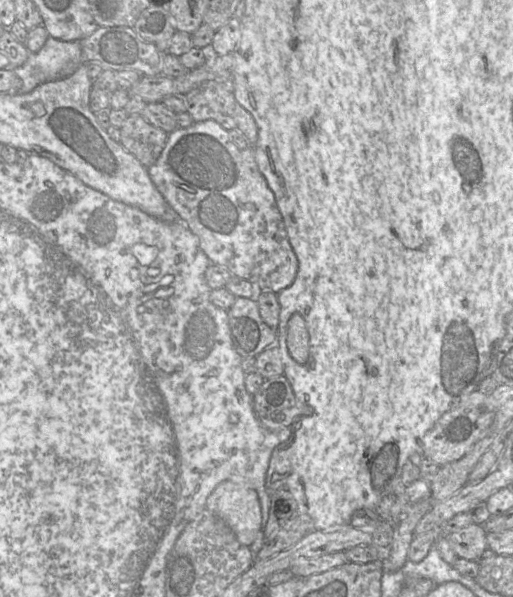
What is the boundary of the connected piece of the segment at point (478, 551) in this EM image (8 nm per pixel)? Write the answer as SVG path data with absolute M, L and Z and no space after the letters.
M471 524L446 536L459 558L478 560L488 549L486 530L480 524Z

